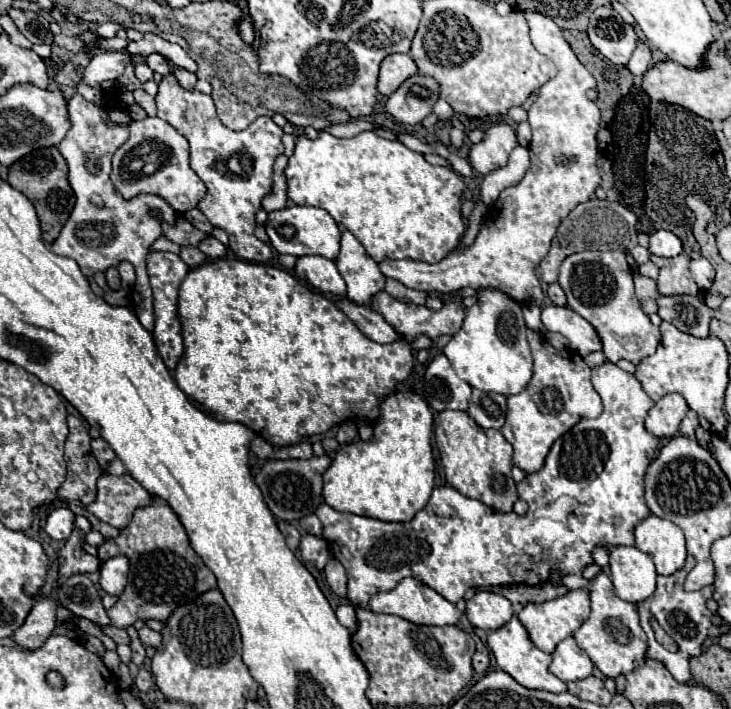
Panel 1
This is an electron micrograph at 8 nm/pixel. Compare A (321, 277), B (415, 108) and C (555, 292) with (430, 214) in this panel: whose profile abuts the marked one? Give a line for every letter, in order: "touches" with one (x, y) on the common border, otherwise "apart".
A: apart
B: apart
C: apart

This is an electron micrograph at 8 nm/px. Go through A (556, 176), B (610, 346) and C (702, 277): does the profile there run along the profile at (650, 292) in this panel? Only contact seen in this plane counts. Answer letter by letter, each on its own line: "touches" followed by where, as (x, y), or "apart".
A: apart
B: touches (637, 296)
C: apart

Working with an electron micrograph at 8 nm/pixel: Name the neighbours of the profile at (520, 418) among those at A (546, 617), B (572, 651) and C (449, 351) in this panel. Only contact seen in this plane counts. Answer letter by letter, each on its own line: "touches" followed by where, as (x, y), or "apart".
A: apart
B: apart
C: touches (532, 367)

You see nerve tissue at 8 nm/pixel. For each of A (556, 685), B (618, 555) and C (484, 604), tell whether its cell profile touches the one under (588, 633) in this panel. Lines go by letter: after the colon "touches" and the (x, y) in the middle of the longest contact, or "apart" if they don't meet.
A: apart
B: touches (616, 594)
C: apart

